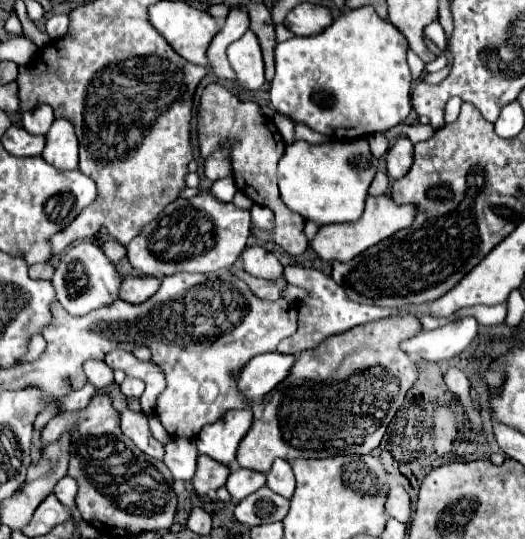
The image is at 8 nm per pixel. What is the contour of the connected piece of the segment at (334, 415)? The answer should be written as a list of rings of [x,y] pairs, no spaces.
[[[401,313],[397,317],[331,335],[323,343],[319,343],[319,347],[303,351],[297,357],[289,377],[283,379],[261,401],[253,403],[251,411],[255,423],[239,443],[237,463],[245,469],[267,473],[273,465],[273,459],[277,457],[291,463],[297,457],[323,459],[333,455],[367,455],[369,451],[373,451],[381,443],[395,411],[403,405],[405,393],[417,381],[417,367],[399,349],[399,343],[409,339],[411,335],[417,335],[419,331],[421,323],[417,321],[417,317],[413,313]]]

